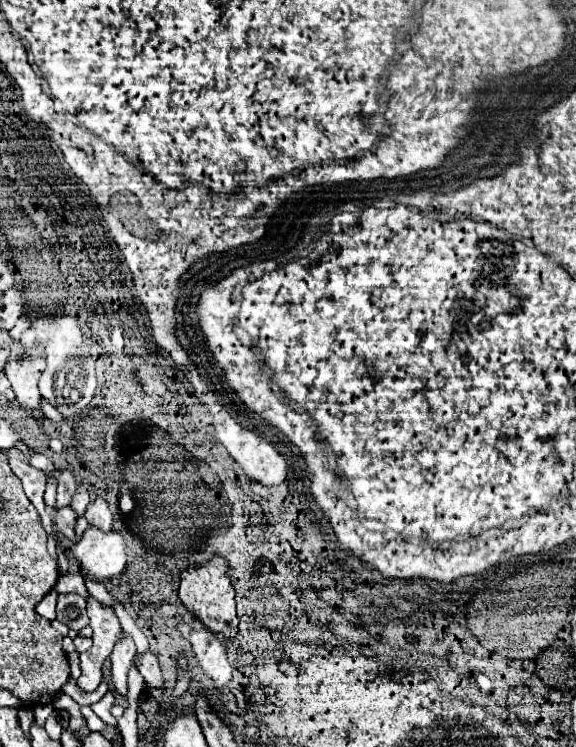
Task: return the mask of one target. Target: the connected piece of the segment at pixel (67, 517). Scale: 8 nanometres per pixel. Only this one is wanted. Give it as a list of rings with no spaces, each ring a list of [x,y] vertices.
[[[61,508],[61,510],[57,510],[57,514],[55,514],[55,526],[57,526],[57,530],[59,530],[65,538],[69,538],[71,542],[77,540],[75,532],[73,532],[75,520],[77,520],[77,514],[75,514],[71,508]]]

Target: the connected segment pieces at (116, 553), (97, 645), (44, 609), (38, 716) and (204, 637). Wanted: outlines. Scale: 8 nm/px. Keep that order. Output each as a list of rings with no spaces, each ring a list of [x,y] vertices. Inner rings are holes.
[[[87,528],[85,534],[81,536],[81,540],[69,548],[69,552],[79,562],[81,572],[91,574],[91,578],[97,580],[97,582],[105,582],[105,580],[121,574],[123,568],[125,568],[125,560],[127,560],[127,556],[125,556],[125,540],[115,530],[111,530],[109,534],[101,534],[97,528]]]
[[[87,598],[89,626],[93,628],[93,646],[81,654],[81,666],[101,666],[113,652],[117,640],[123,638],[113,610],[101,606],[95,598]]]
[[[51,590],[51,592],[39,602],[39,606],[37,606],[39,616],[43,616],[43,618],[47,618],[47,620],[55,620],[55,602],[57,602],[57,592]]]
[[[43,704],[43,706],[35,706],[33,714],[35,714],[35,724],[37,726],[45,726],[45,720],[53,714],[53,704]]]
[[[197,626],[191,630],[189,638],[193,646],[193,654],[199,662],[199,668],[215,682],[215,688],[223,688],[231,682],[231,664],[227,660],[225,642],[211,634],[205,626]]]

